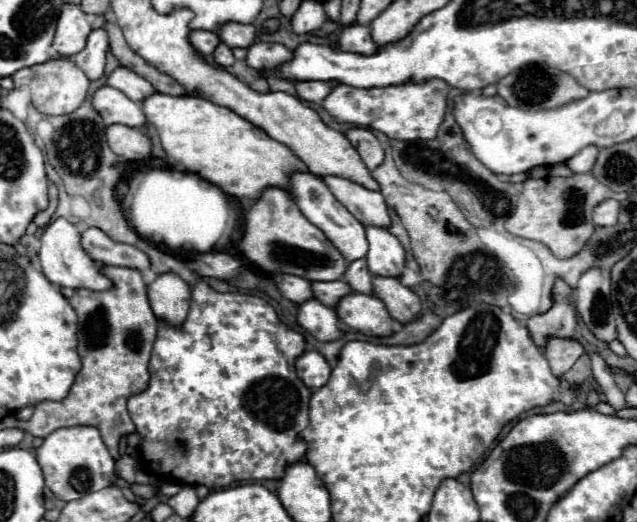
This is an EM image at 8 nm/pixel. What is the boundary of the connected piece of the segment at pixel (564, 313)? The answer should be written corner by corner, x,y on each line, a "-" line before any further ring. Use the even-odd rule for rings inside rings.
559,279
553,287
555,305
547,313
527,319
525,327
533,343
537,343
537,347
543,347
551,337
563,337
563,339
575,337
577,321
575,321
575,311
569,303
569,293
571,289

